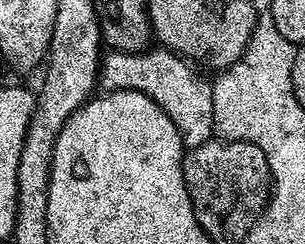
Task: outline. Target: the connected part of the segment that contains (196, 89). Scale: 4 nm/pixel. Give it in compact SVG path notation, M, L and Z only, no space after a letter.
M149 47L142 53L108 51L100 63L98 85L104 91L129 89L154 99L154 103L170 115L174 127L178 127L185 150L190 150L214 137L213 82L203 81L191 68L195 69L185 58L163 47Z

